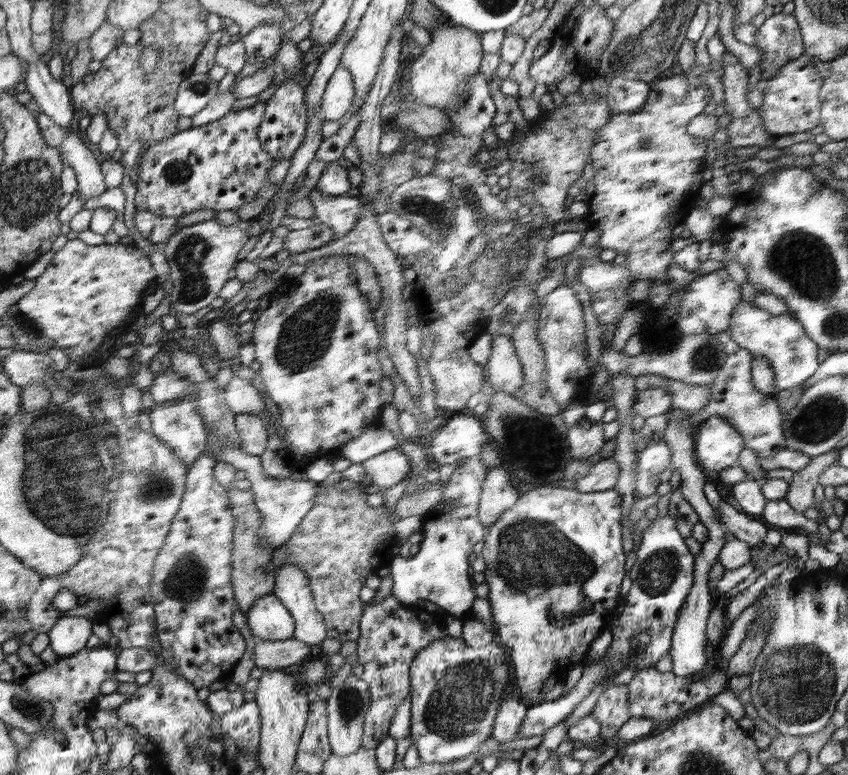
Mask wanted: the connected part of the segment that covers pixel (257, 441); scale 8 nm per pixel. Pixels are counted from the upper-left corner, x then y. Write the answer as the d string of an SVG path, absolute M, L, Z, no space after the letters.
M238 414L235 418L235 427L242 440L242 449L245 453L258 456L266 450L268 432L262 417Z

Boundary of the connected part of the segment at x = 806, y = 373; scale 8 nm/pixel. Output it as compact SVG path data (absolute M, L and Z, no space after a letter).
M742 300L732 313L729 332L736 344L752 353L754 359L768 362L776 378L778 392L802 385L816 374L820 366L815 342L805 334L803 324L793 314L776 316L770 310Z

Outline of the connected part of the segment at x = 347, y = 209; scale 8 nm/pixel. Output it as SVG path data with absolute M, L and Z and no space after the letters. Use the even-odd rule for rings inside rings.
M314 188L308 198L315 208L315 220L326 223L338 237L355 227L363 211L362 201L355 192L344 196L324 196Z

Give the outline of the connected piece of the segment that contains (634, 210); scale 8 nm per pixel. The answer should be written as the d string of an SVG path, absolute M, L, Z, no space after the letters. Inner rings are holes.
M686 74L654 81L644 106L636 112L612 115L610 122L598 129L590 157L594 175L594 192L588 200L588 215L582 220L588 228L602 230L599 246L628 255L626 268L633 271L635 280L650 278L654 281L668 282L668 266L673 258L670 248L673 230L677 224L684 223L689 211L696 206L698 190L704 180L706 170L706 142L687 133L689 122L704 112L712 92L706 84L694 87ZM652 182L647 190L642 184Z

